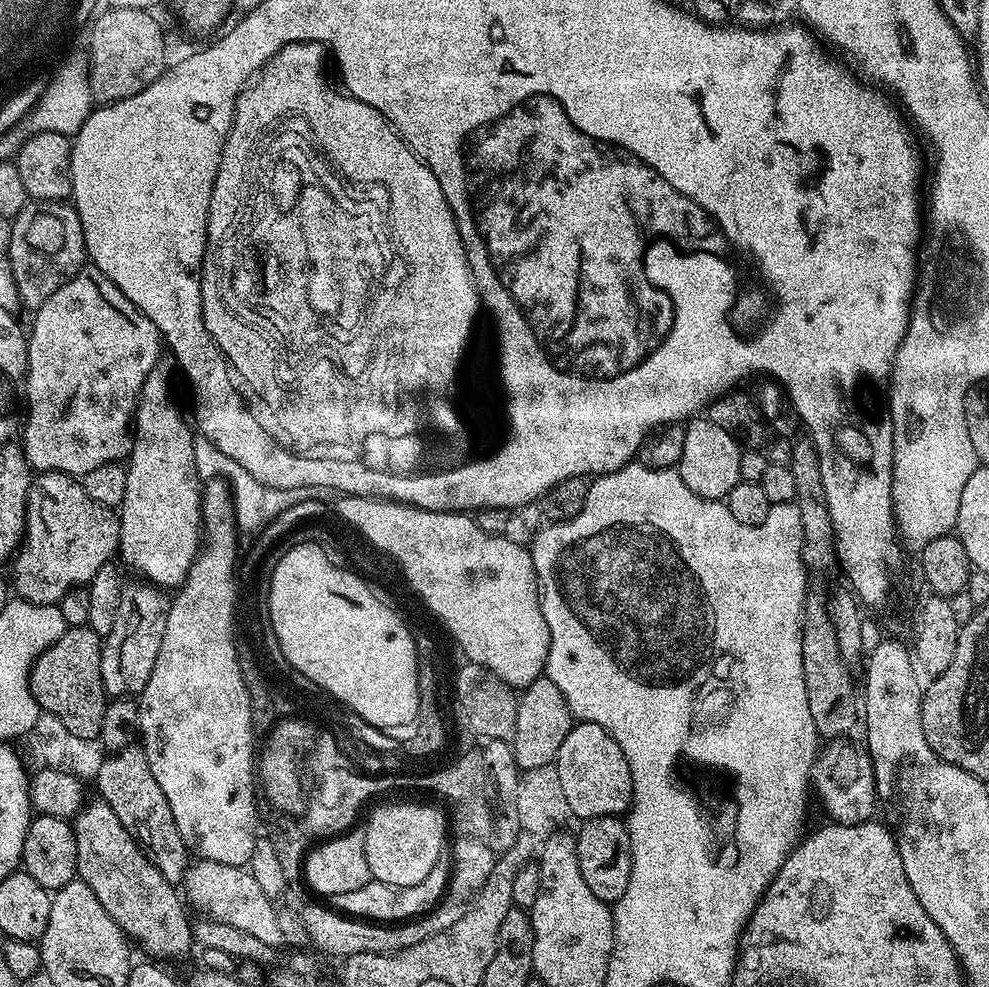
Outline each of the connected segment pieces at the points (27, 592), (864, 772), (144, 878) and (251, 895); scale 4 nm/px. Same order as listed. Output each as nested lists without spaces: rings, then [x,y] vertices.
[[[42,472],[33,479],[28,491],[28,505],[24,519],[24,539],[11,561],[11,587],[15,595],[31,604],[55,604],[72,588],[87,585],[117,555],[120,547],[120,518],[113,509],[94,502],[84,493],[83,483],[75,476],[61,472]]]
[[[834,740],[819,751],[812,765],[810,784],[816,792],[831,821],[839,824],[860,824],[871,819],[878,806],[875,776],[867,749],[859,748],[847,740]]]
[[[99,798],[93,800],[85,803],[72,820],[78,849],[77,877],[90,886],[125,935],[154,955],[151,957],[163,960],[186,953],[194,944],[193,927],[177,887],[163,878],[109,804]]]
[[[197,859],[184,874],[182,896],[189,905],[192,903],[201,912],[201,917],[237,927],[238,930],[254,935],[260,942],[275,950],[284,944],[276,917],[277,905],[269,896],[262,894],[262,886],[254,882],[247,867]]]

